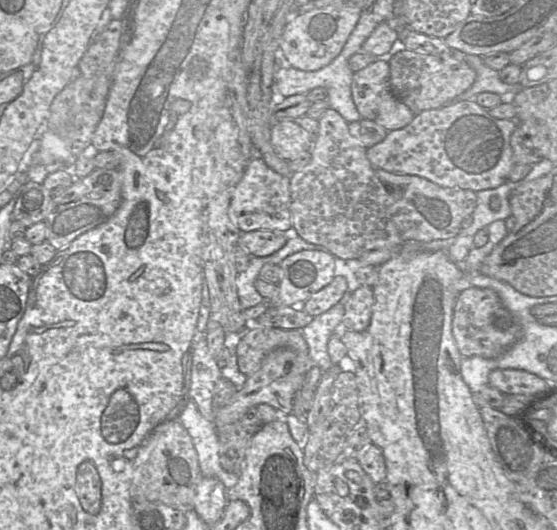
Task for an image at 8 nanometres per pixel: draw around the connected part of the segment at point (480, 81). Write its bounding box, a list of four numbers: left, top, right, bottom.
[453,50,523,102]

